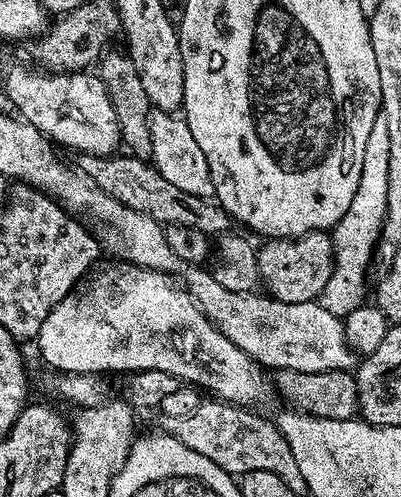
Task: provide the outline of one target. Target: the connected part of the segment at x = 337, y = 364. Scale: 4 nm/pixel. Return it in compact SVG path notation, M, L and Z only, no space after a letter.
M186 264L183 270L183 284L207 319L216 329L223 331L239 351L247 351L247 355L266 370L330 373L333 369L350 372L357 367L359 357L349 346L344 320L331 315L317 301L283 303L257 291L236 293L217 283L208 268Z

